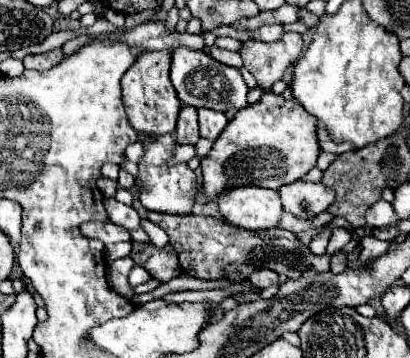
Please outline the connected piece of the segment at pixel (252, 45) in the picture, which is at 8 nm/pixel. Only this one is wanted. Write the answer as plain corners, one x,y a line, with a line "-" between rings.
284,32
280,40
268,42
260,46
260,42
244,42
240,56
244,60
244,68
258,80
258,84
266,90
278,82
286,68
292,66
304,48
304,40
298,32

